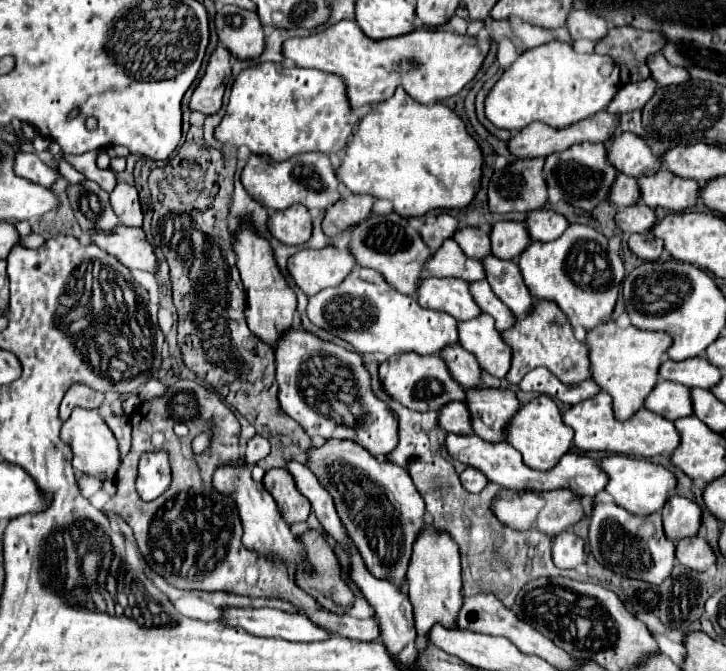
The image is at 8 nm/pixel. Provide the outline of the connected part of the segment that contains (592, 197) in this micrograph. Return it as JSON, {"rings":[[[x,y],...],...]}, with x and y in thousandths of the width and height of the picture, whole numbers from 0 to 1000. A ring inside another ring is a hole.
{"rings":[[[802,213],[802,216],[785,219],[782,225],[752,234],[749,264],[755,279],[771,279],[777,285],[780,303],[802,314],[815,314],[829,300],[837,300],[840,282],[851,264],[851,252],[837,240],[832,213]]]}

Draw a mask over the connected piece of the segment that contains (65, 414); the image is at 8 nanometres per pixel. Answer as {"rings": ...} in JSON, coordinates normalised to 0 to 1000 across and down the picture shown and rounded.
{"rings":[[[99,574],[94,586],[85,595],[83,604],[83,624],[91,627],[102,607],[118,607],[118,610],[135,610],[143,601],[143,586],[135,586],[118,574]]]}

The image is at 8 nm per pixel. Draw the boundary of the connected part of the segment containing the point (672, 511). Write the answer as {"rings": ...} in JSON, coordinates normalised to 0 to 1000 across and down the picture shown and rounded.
{"rings":[[[928,738],[912,759],[915,791],[920,803],[937,806],[942,800],[956,800],[967,782],[967,759],[937,738]]]}

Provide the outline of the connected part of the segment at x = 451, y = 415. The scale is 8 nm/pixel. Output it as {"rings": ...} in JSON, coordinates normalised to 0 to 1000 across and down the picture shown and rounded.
{"rings":[[[617,601],[617,607],[612,607],[603,615],[603,630],[617,645],[631,645],[631,648],[650,645],[647,613],[645,613],[645,607],[639,607],[639,601]]]}

